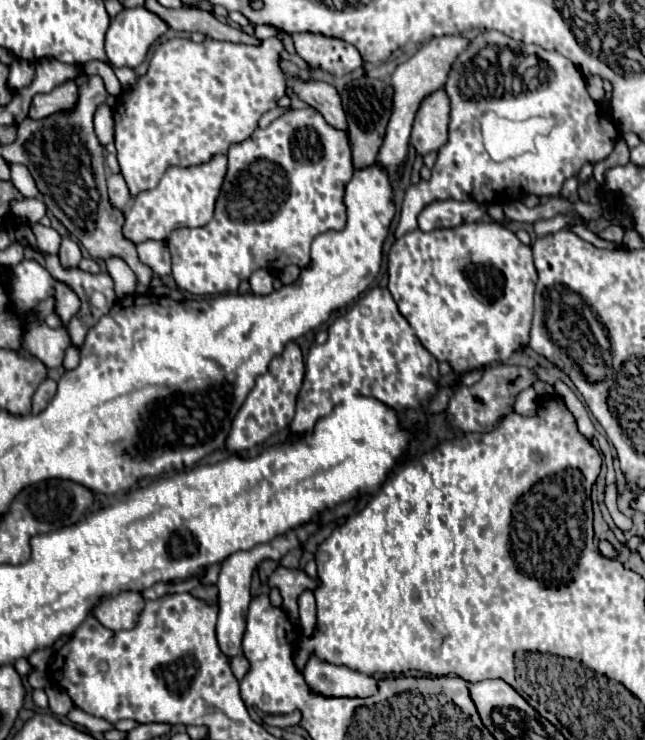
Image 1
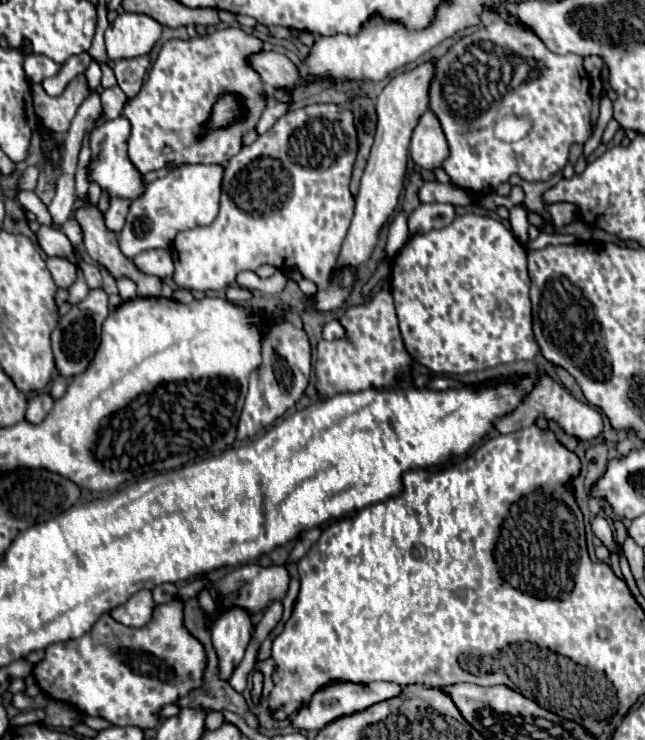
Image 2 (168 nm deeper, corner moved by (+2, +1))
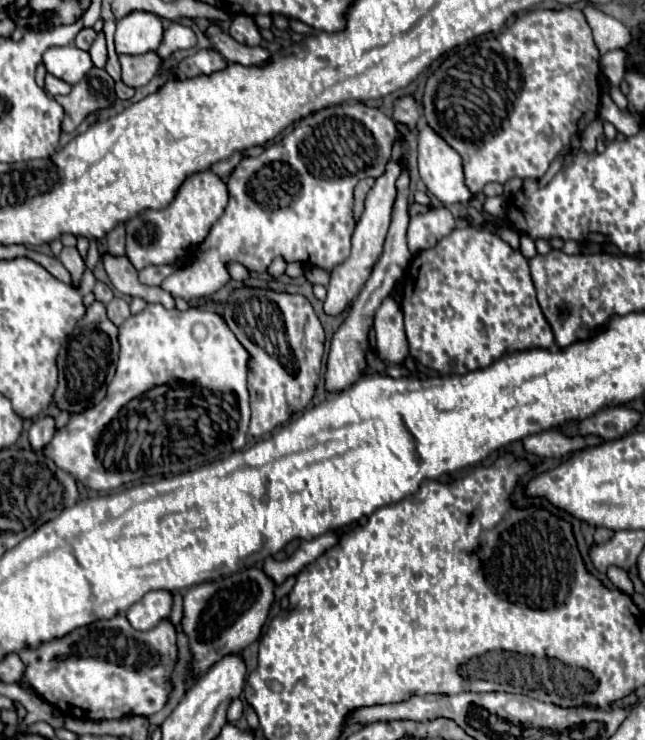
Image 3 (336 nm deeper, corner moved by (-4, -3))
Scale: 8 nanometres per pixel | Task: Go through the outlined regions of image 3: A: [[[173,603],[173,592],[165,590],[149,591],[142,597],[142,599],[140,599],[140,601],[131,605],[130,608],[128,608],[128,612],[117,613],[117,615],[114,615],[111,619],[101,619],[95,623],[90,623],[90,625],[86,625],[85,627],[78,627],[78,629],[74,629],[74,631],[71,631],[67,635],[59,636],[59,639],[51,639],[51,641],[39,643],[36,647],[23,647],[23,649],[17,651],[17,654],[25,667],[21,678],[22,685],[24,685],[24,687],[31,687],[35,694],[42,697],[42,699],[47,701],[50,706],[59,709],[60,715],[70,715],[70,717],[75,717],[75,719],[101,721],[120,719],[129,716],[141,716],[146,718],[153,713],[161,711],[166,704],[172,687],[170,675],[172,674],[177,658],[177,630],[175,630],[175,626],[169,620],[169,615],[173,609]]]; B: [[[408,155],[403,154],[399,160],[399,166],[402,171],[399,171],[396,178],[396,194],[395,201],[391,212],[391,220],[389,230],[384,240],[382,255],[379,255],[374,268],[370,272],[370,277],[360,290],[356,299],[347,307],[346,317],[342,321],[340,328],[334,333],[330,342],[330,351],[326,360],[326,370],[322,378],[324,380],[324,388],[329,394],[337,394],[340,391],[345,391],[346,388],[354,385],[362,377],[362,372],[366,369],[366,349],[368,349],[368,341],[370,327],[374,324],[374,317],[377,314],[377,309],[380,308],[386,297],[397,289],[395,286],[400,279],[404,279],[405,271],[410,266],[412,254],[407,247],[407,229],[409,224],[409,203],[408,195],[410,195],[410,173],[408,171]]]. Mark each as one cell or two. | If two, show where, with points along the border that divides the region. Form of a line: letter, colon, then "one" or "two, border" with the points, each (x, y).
A: two, border (125, 613), (127, 620), (138, 630), (147, 630), (162, 619), (168, 619)
B: one

